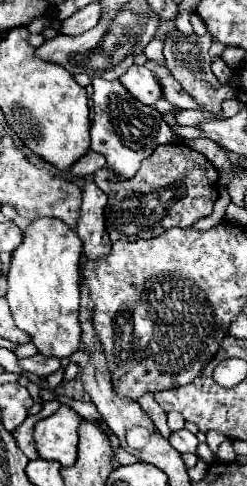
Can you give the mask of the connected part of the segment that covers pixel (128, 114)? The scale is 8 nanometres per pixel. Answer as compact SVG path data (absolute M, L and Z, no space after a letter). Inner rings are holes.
M99 77L91 79L93 85L93 125L91 125L91 149L103 153L107 157L107 167L113 169L115 175L129 179L137 173L139 163L153 153L157 145L173 143L175 133L163 121L163 115L133 99L119 81L105 81Z

